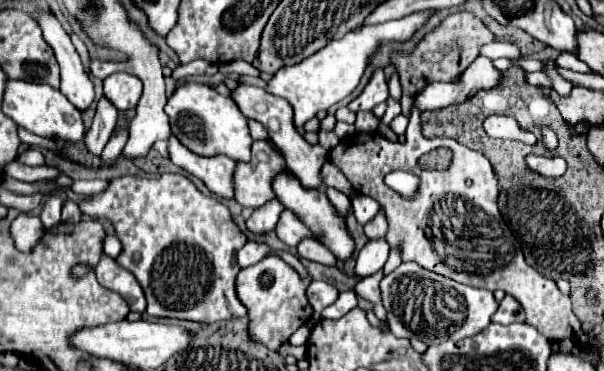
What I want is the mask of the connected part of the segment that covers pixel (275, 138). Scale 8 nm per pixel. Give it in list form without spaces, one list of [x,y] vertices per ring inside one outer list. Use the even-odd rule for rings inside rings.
[[[238,85],[232,95],[230,95],[236,105],[242,109],[242,113],[248,117],[248,119],[254,119],[258,123],[262,123],[268,131],[268,135],[272,137],[272,143],[276,145],[276,149],[284,155],[286,159],[286,165],[288,165],[288,171],[302,183],[302,187],[306,189],[322,189],[322,179],[320,179],[320,169],[322,165],[328,161],[328,151],[322,149],[320,145],[310,145],[294,127],[292,123],[292,107],[290,103],[286,103],[286,99],[278,99],[270,93],[266,93],[264,89],[260,87],[252,87],[252,85]]]

